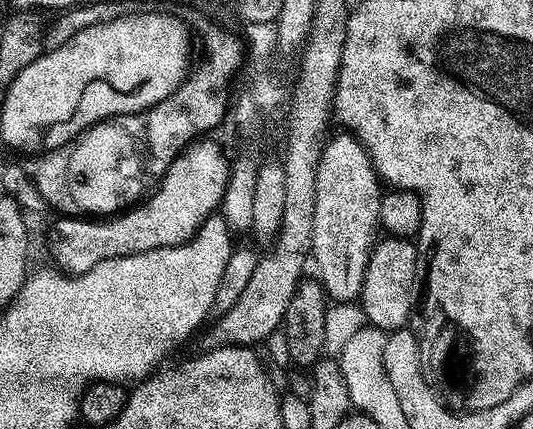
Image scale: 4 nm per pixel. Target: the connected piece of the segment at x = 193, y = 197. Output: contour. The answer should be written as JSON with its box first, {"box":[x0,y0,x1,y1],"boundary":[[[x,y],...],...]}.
{"box":[50,141,230,276],"boundary":[[[210,141],[191,143],[176,161],[172,161],[172,165],[166,171],[166,176],[145,201],[113,217],[103,218],[101,221],[94,217],[58,217],[62,219],[56,220],[54,228],[50,231],[50,255],[59,263],[55,264],[71,276],[83,275],[96,265],[100,265],[100,261],[136,253],[148,253],[152,249],[161,247],[175,247],[192,239],[202,228],[207,217],[219,210],[222,195],[226,192],[226,182],[230,176],[230,163],[222,156],[221,149],[206,142]]]}

